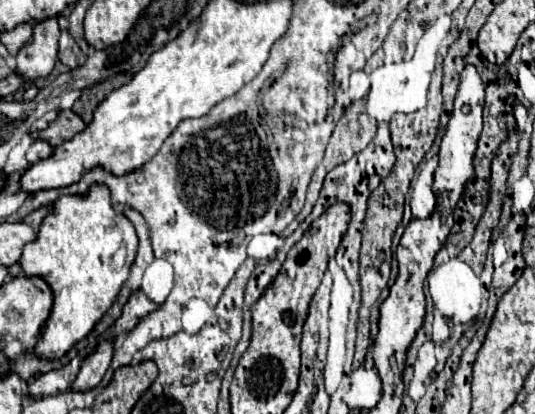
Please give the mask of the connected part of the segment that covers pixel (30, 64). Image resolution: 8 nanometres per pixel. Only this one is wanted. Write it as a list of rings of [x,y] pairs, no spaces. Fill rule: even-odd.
[[[56,17],[34,25],[32,41],[24,45],[16,57],[16,71],[20,71],[28,81],[50,75],[58,61],[58,39],[60,29]]]

